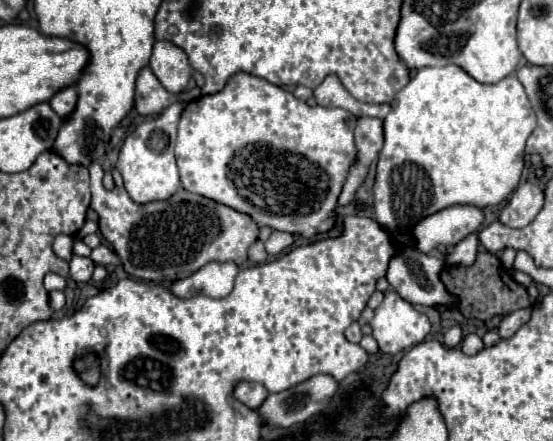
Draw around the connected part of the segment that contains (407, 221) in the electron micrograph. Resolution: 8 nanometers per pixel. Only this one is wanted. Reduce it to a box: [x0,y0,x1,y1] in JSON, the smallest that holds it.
[374,64,536,308]

